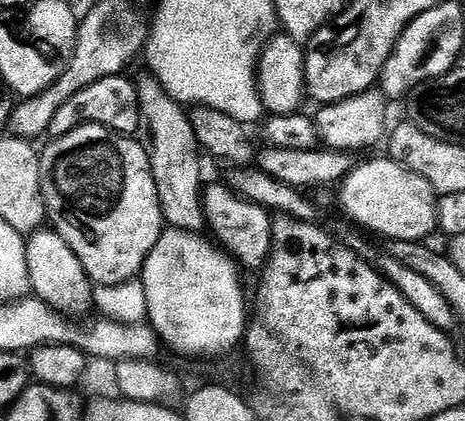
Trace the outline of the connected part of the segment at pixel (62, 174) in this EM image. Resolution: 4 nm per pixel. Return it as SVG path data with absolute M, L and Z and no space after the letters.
M82 125L49 143L40 153L42 194L49 224L72 247L94 285L119 285L135 280L164 228L156 179L152 179L152 167L142 142L130 135L113 133L103 125Z

